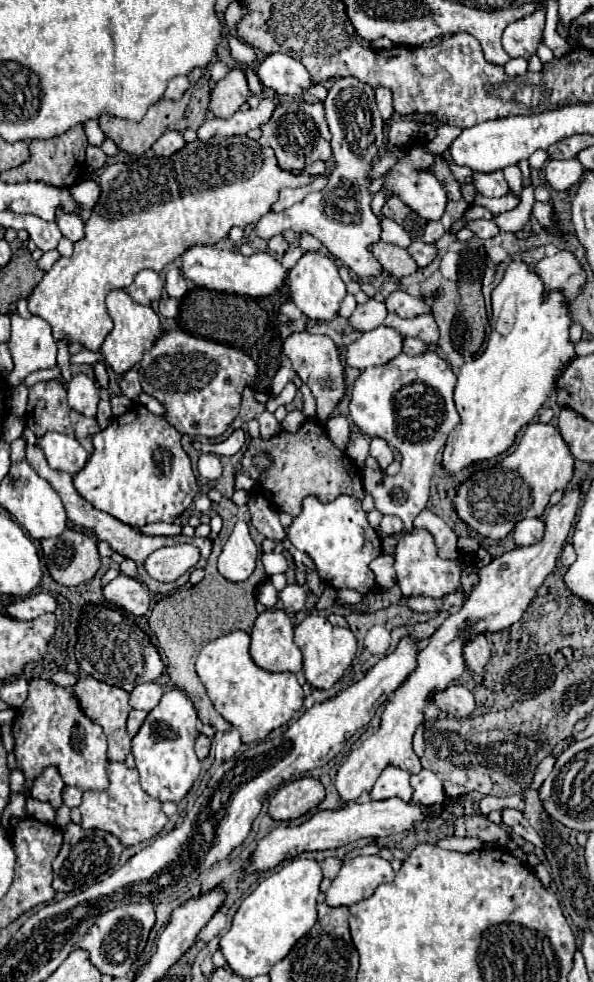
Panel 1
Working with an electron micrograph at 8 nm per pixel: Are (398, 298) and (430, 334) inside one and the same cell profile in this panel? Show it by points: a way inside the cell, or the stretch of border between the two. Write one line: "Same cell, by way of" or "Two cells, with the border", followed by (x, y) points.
Two cells, with the border (388, 312), (394, 312), (396, 315), (399, 315), (401, 318), (404, 319), (413, 319), (417, 316), (422, 316), (423, 314), (431, 313)

